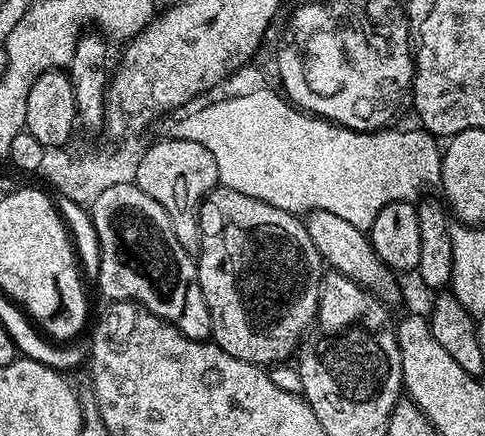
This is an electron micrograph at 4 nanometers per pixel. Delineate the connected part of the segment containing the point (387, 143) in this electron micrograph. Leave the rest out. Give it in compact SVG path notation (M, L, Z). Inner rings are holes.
M271 88L239 98L225 99L201 108L183 117L171 130L179 139L202 144L212 153L217 163L220 185L239 191L253 199L264 200L275 208L296 216L313 211L327 211L344 217L349 224L366 231L373 224L377 212L389 200L415 202L426 186L440 185L443 176L443 155L436 135L416 130L380 128L370 132L351 130L334 125L326 119L309 115L287 101Z

